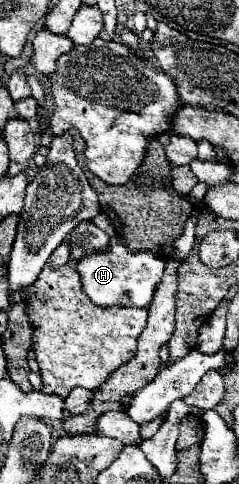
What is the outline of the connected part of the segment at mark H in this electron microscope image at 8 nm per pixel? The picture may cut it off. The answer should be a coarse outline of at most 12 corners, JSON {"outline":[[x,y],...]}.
{"outline":[[117,235],[77,261],[99,307],[155,293],[165,259],[131,253]]}

